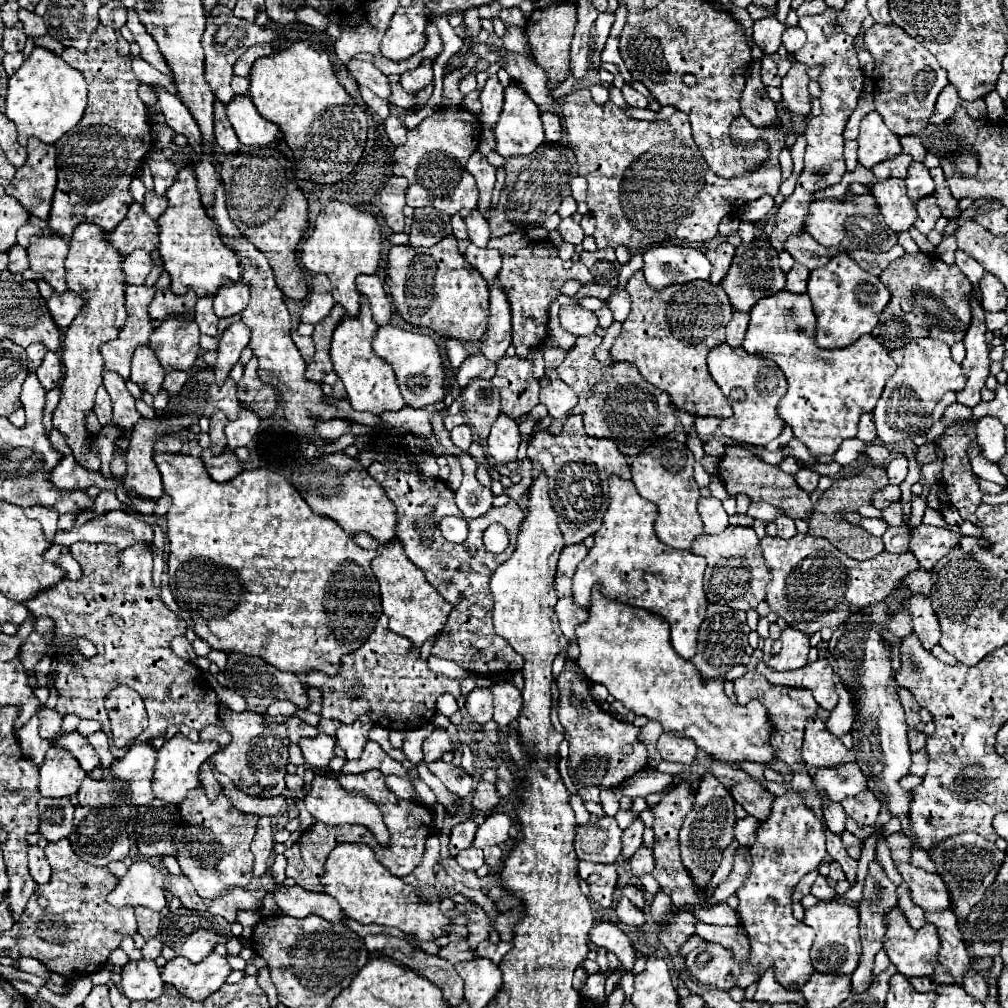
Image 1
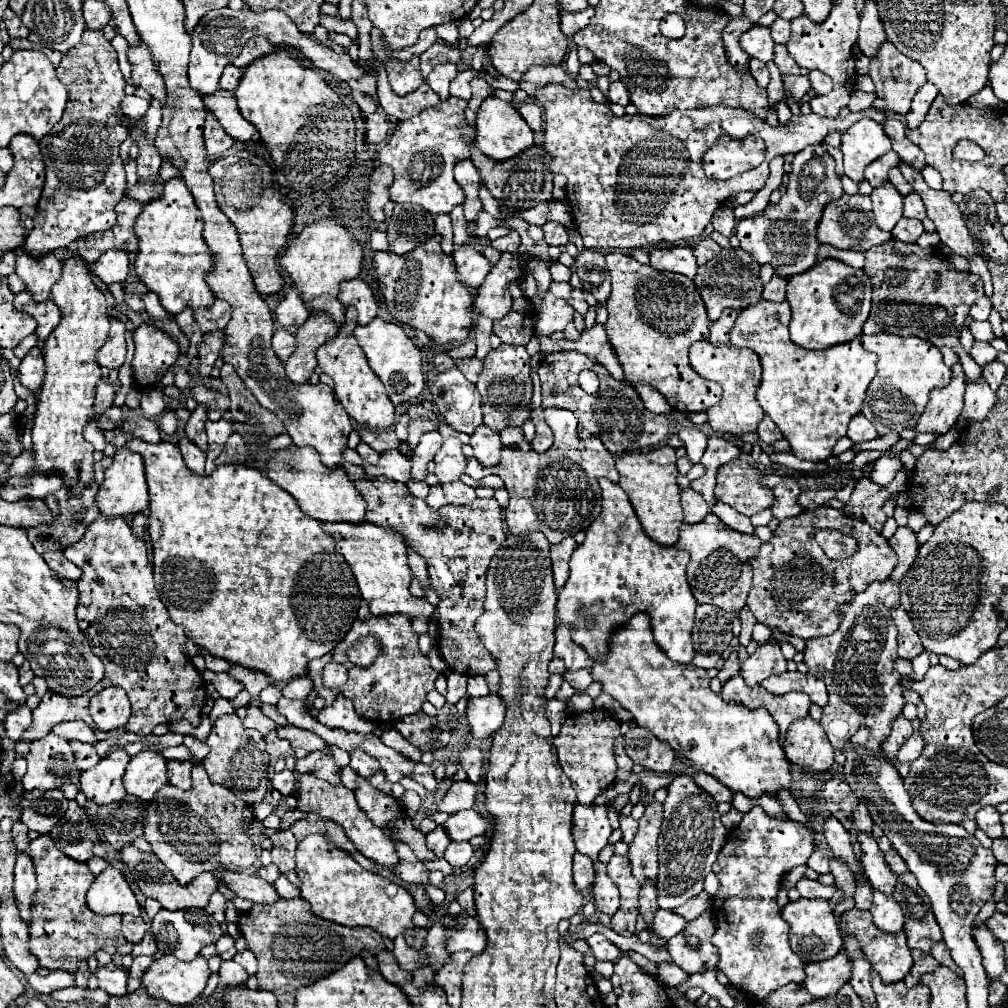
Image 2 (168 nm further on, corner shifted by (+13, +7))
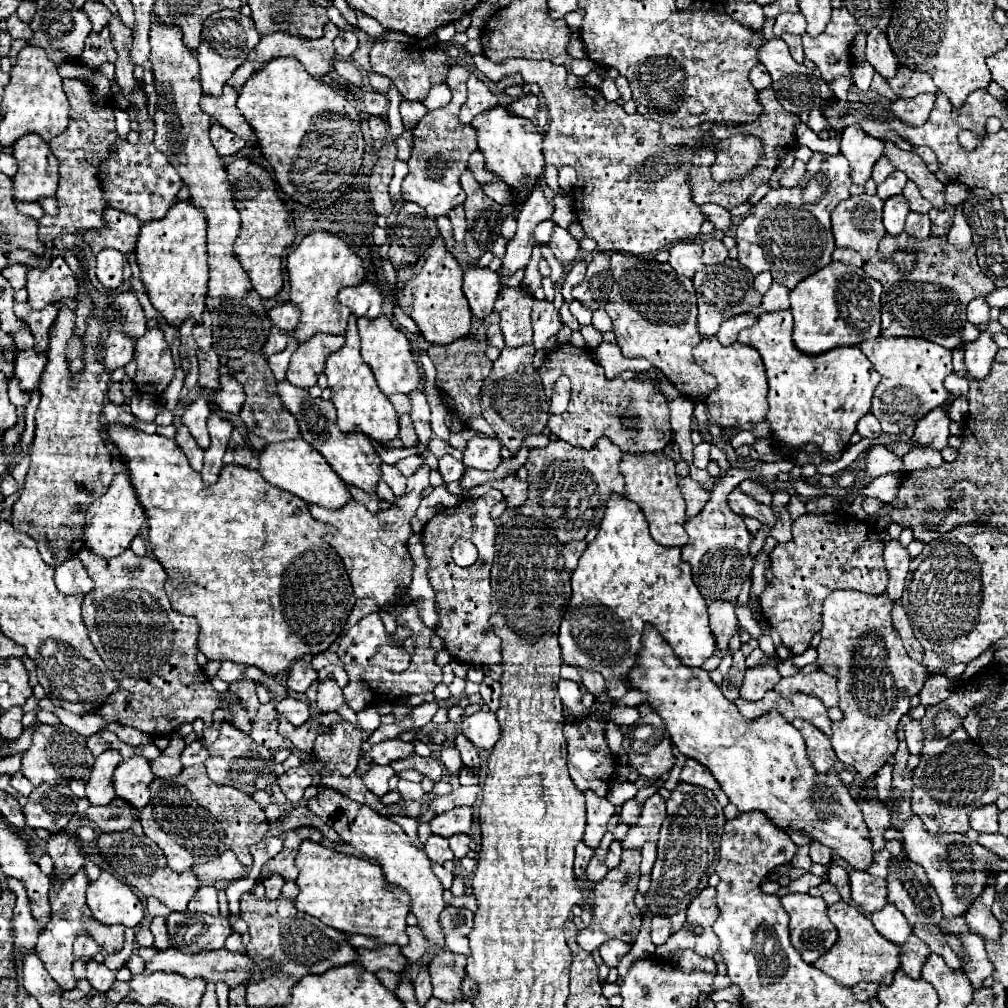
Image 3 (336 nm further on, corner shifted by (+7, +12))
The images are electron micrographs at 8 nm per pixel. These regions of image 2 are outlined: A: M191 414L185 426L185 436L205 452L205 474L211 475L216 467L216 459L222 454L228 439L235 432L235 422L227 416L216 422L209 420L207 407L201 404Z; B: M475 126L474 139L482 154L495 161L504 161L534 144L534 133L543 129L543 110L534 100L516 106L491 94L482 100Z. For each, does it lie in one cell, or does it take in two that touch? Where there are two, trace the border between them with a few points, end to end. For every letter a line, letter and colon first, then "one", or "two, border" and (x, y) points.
A: two, border (208, 419), (204, 424), (207, 443), (206, 452)
B: two, border (517, 106), (517, 111), (533, 133)

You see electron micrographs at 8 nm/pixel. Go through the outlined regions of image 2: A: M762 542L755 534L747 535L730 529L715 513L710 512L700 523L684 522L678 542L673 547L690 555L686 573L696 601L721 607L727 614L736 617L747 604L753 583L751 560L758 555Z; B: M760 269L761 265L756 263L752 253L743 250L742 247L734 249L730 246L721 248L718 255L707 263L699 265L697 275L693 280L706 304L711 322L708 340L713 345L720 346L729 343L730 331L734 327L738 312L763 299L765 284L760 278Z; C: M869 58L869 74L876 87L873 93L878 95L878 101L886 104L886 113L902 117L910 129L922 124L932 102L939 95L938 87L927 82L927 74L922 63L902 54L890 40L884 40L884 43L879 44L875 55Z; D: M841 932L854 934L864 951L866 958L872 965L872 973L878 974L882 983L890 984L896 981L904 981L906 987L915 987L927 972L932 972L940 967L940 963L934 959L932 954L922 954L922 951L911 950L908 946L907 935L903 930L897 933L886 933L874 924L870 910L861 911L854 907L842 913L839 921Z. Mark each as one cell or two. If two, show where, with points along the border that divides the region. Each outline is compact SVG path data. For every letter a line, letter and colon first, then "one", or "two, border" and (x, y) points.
A: one
B: two, border (737, 312), (733, 308), (727, 307), (718, 318), (711, 322)
C: two, border (927, 82), (913, 95), (909, 109), (901, 116)
D: two, border (911, 950), (913, 965), (903, 977), (903, 980)

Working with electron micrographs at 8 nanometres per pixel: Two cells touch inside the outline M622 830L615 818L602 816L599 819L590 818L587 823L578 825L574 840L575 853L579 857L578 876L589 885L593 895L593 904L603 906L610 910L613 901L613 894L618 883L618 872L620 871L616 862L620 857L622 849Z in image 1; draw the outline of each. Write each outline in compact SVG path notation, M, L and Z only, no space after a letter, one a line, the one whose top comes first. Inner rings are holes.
M592 817L576 828L575 853L579 860L616 865L622 849L623 832L614 817Z
M585 860L578 863L578 876L589 885L593 904L610 910L613 894L618 883L619 868L614 864L596 864Z

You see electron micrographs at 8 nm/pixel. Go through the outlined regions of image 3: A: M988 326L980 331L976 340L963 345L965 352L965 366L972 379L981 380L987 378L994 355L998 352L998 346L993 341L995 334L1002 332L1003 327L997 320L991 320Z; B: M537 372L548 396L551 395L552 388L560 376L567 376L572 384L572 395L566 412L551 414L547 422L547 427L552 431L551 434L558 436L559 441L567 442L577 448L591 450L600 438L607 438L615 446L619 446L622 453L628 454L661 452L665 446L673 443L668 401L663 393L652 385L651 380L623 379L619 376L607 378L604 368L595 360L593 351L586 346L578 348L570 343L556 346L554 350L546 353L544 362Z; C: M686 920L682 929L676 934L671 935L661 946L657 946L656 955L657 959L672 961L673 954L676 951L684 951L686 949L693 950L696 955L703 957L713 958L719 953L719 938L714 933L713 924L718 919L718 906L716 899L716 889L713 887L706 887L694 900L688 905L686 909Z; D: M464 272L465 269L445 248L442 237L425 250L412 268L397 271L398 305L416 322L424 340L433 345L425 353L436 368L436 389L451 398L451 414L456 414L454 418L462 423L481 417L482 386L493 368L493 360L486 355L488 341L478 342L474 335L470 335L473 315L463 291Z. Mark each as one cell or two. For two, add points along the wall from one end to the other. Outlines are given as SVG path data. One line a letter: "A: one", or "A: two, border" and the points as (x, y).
A: one
B: one
C: one
D: two, border (469, 335), (460, 337), (448, 344), (433, 345)

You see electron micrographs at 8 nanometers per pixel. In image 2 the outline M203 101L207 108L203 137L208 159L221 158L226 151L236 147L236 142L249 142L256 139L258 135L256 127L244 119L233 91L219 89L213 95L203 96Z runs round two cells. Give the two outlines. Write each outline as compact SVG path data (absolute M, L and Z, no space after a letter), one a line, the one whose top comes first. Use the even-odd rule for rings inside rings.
M219 89L213 95L203 96L203 101L207 110L215 115L223 130L230 135L230 138L235 139L235 142L249 142L256 139L258 135L256 127L244 119L233 91Z
M207 110L205 124L203 126L203 137L208 159L221 158L226 151L236 147L235 139L230 138L215 115Z

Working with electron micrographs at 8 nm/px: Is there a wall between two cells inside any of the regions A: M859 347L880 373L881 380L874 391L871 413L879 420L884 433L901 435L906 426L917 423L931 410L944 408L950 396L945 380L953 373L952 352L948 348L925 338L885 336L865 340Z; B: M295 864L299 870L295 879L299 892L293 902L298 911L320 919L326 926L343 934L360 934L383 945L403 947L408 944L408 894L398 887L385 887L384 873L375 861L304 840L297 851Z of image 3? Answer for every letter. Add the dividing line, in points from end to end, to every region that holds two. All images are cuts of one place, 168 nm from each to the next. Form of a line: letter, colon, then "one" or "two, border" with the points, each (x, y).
A: one
B: one

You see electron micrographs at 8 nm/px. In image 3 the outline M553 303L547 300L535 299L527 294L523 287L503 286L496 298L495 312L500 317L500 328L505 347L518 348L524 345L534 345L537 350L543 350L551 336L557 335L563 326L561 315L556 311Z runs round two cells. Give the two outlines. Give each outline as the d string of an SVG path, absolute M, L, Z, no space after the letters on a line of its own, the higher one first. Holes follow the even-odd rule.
M503 286L496 298L495 312L500 317L500 328L505 347L533 345L531 311L535 298L523 287Z
M535 299L532 306L533 345L537 350L543 350L549 338L557 335L563 326L561 315L552 304L552 302L547 300Z

